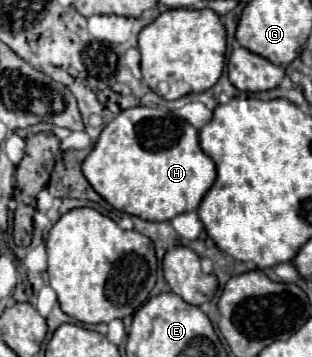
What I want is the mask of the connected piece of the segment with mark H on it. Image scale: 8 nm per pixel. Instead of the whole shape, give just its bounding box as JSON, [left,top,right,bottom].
[81,107,215,221]

